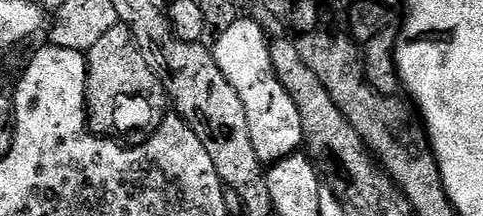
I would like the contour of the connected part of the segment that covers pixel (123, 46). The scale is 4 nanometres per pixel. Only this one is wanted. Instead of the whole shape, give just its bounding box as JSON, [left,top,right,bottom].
[86,25,168,139]

